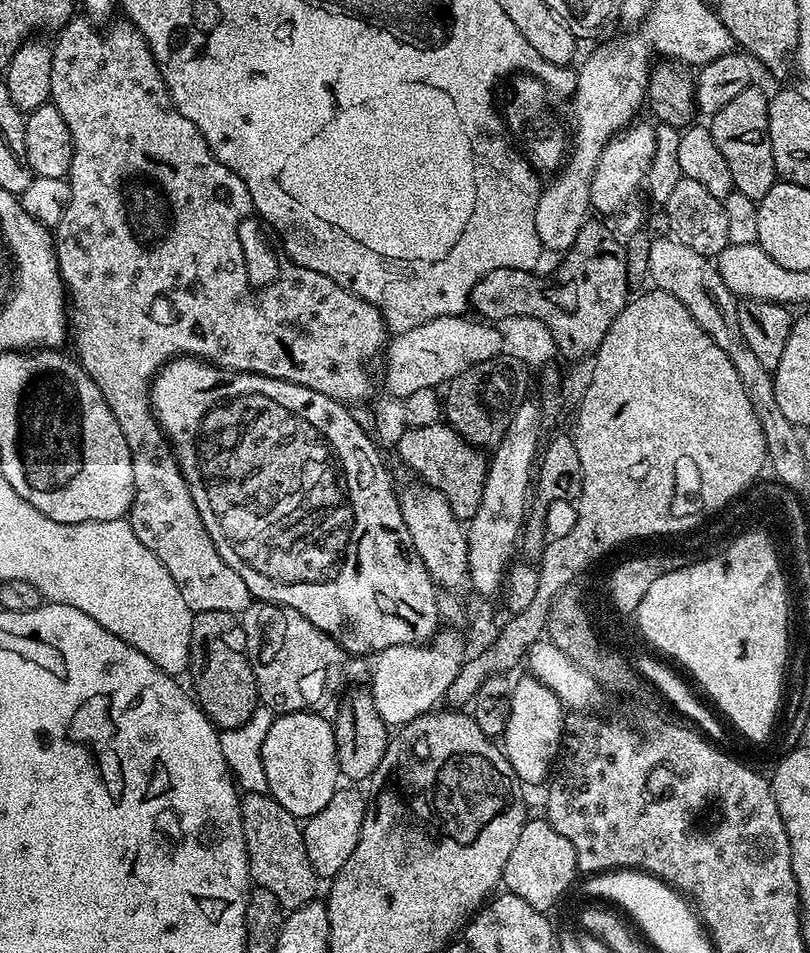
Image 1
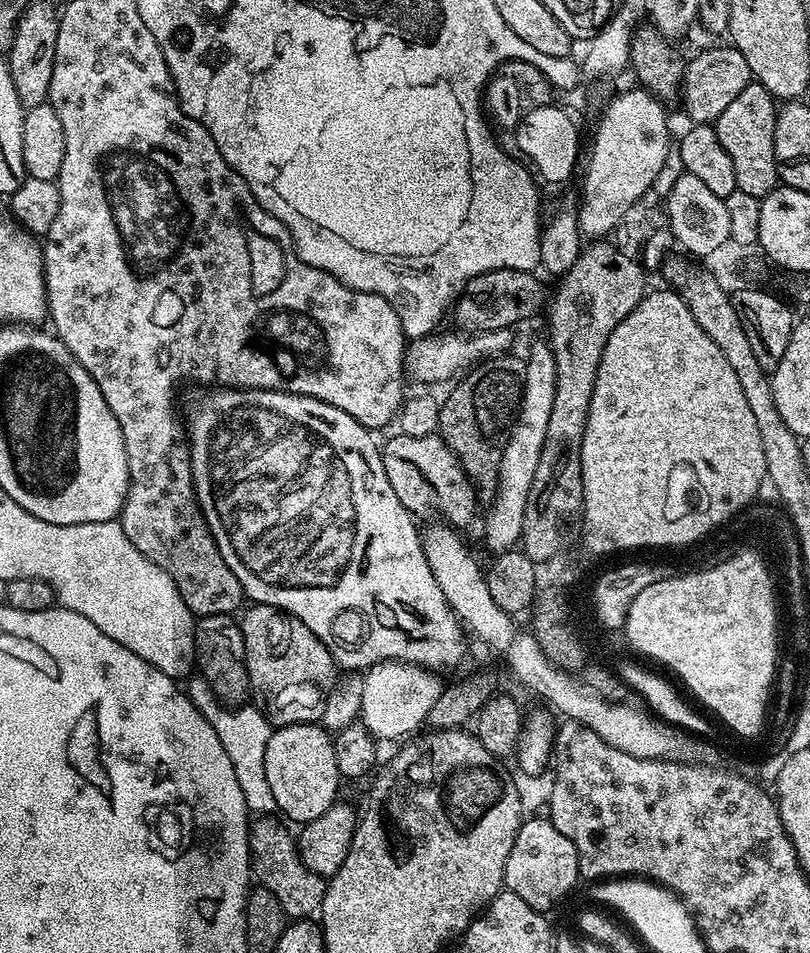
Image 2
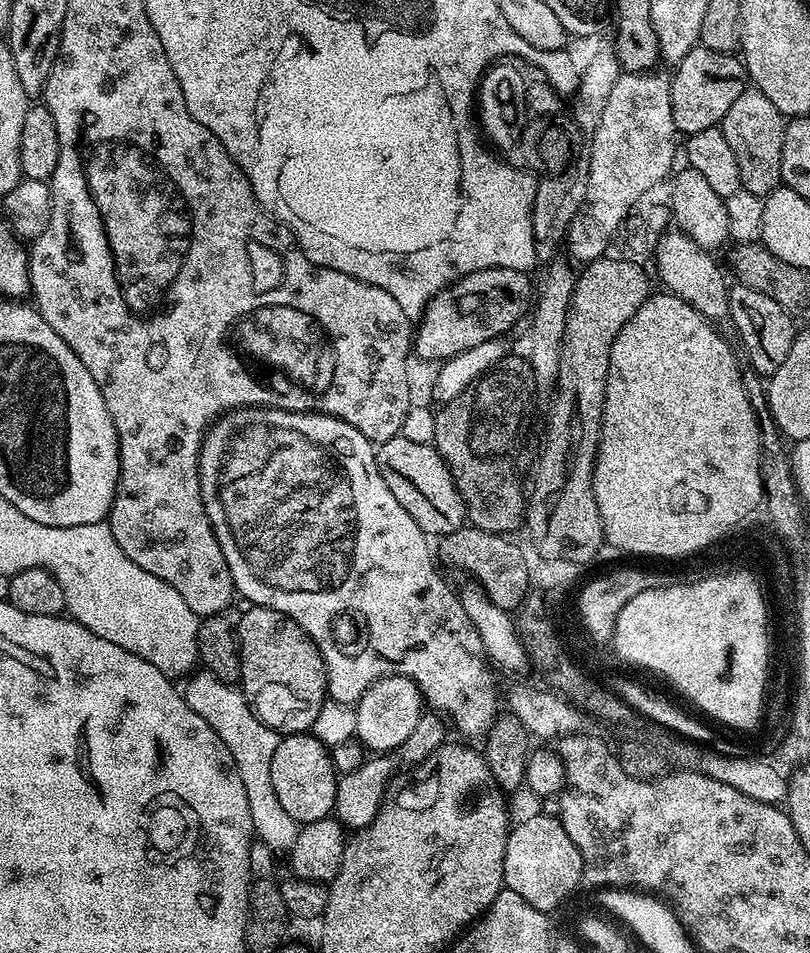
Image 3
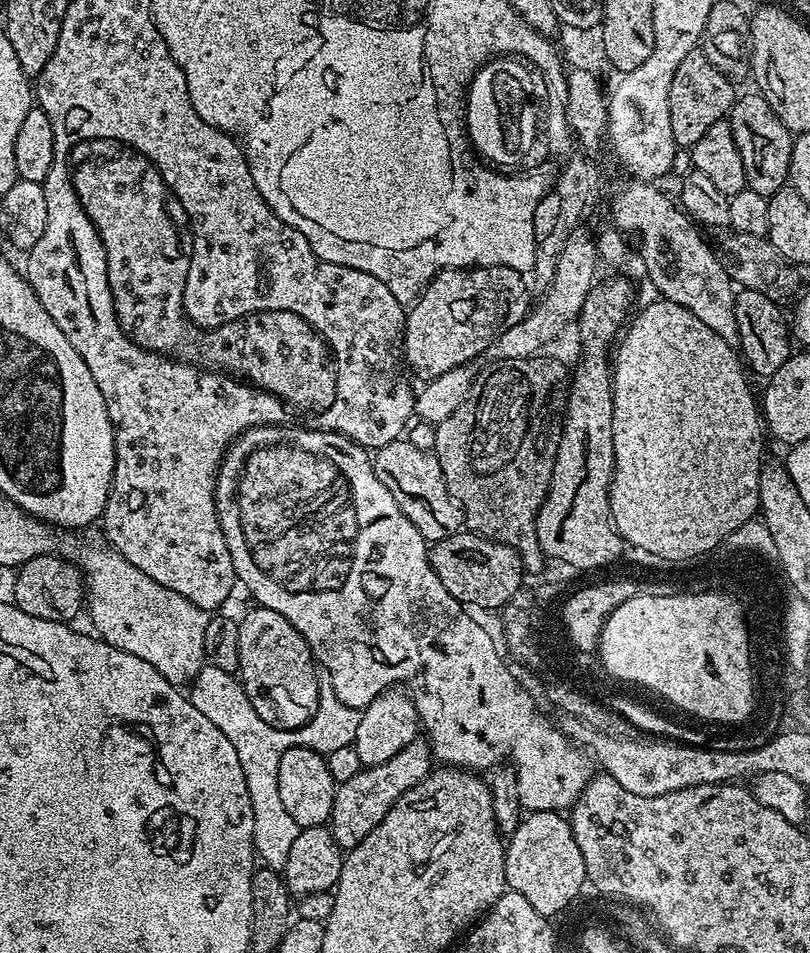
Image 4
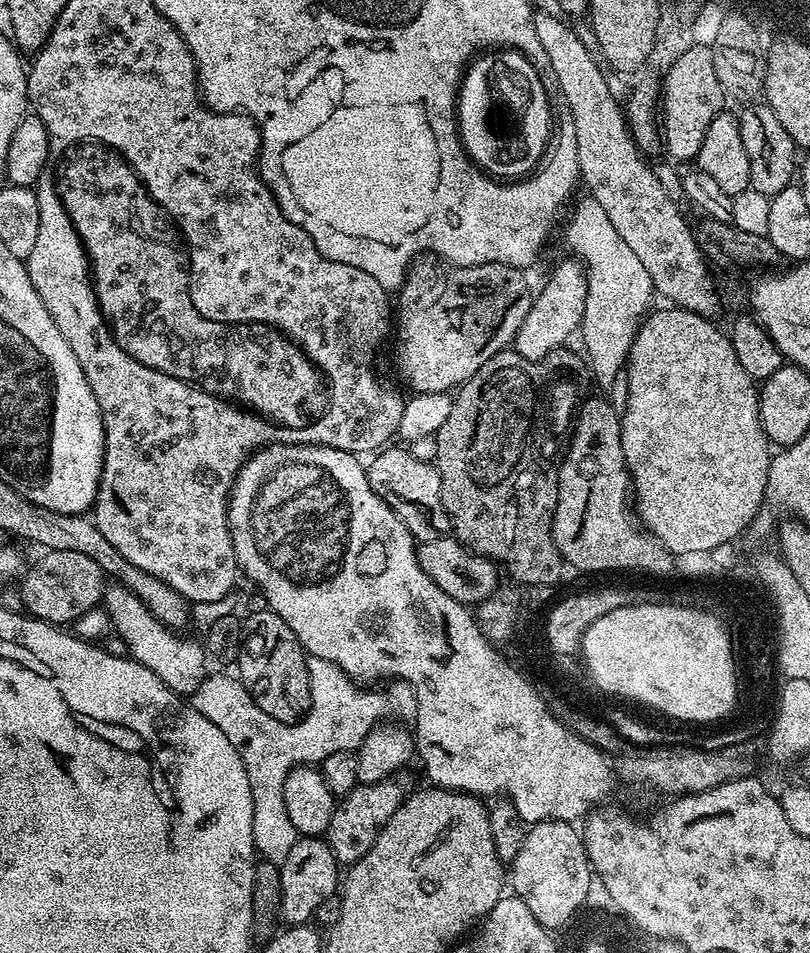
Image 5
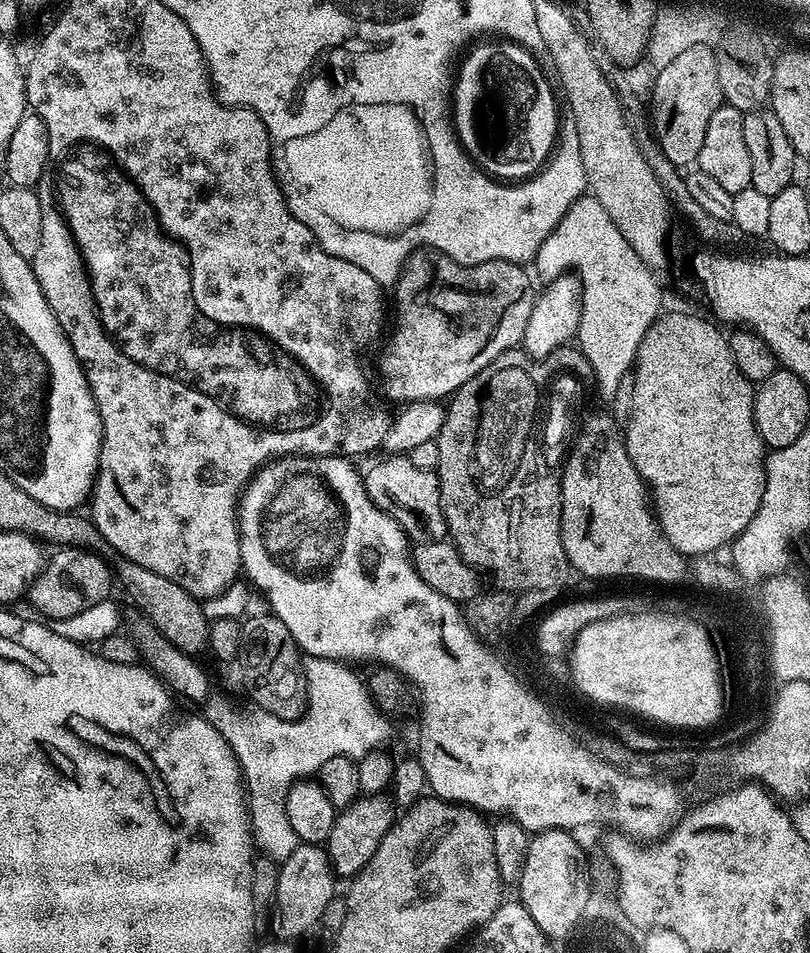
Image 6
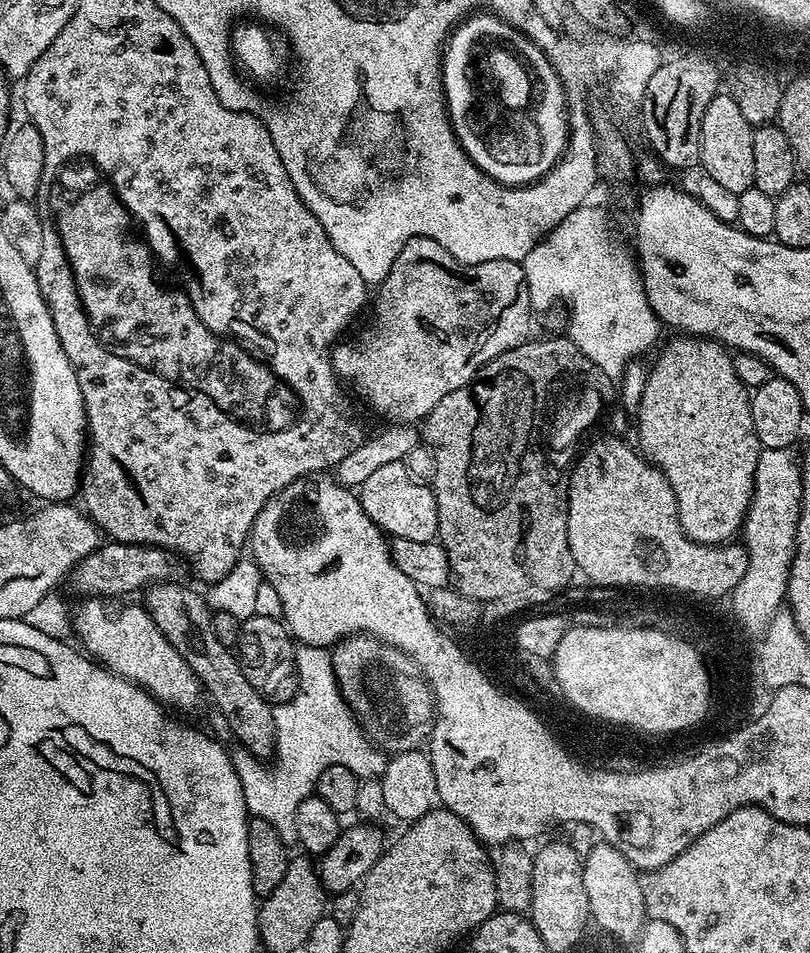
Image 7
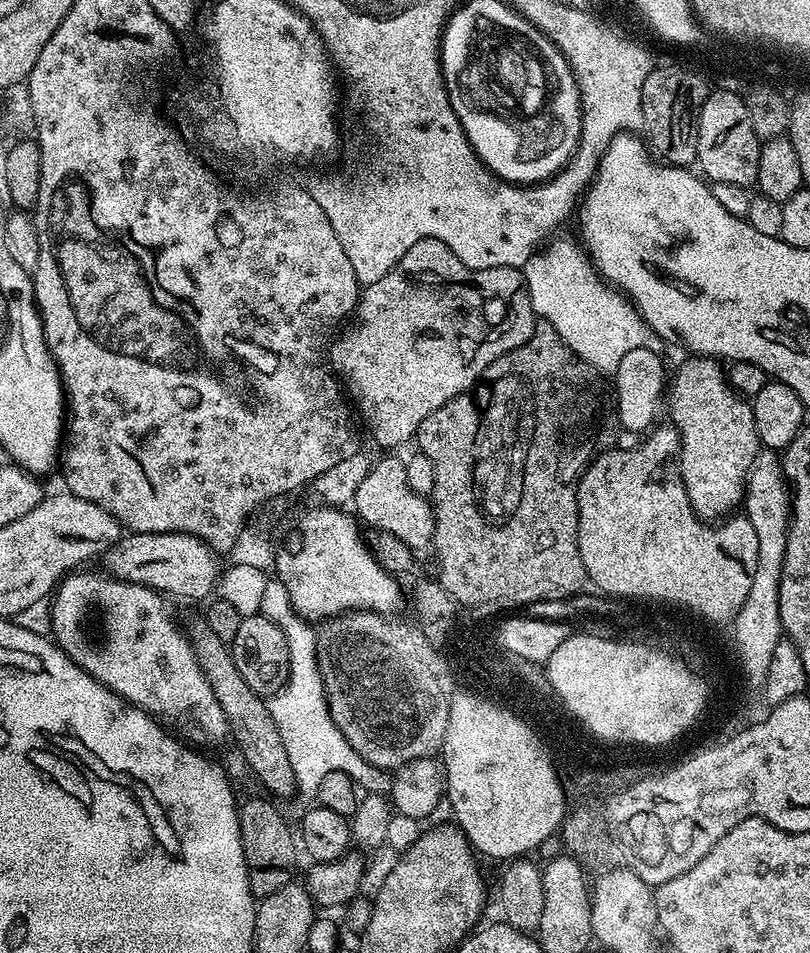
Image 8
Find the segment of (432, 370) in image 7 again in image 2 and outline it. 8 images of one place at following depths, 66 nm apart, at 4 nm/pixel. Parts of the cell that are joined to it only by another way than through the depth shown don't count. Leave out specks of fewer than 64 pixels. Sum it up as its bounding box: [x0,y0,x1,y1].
[454,270,540,334]

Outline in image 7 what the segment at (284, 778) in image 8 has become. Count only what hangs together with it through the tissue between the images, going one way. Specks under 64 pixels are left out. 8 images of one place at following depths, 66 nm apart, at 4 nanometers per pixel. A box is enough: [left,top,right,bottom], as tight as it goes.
[142,580,276,759]

